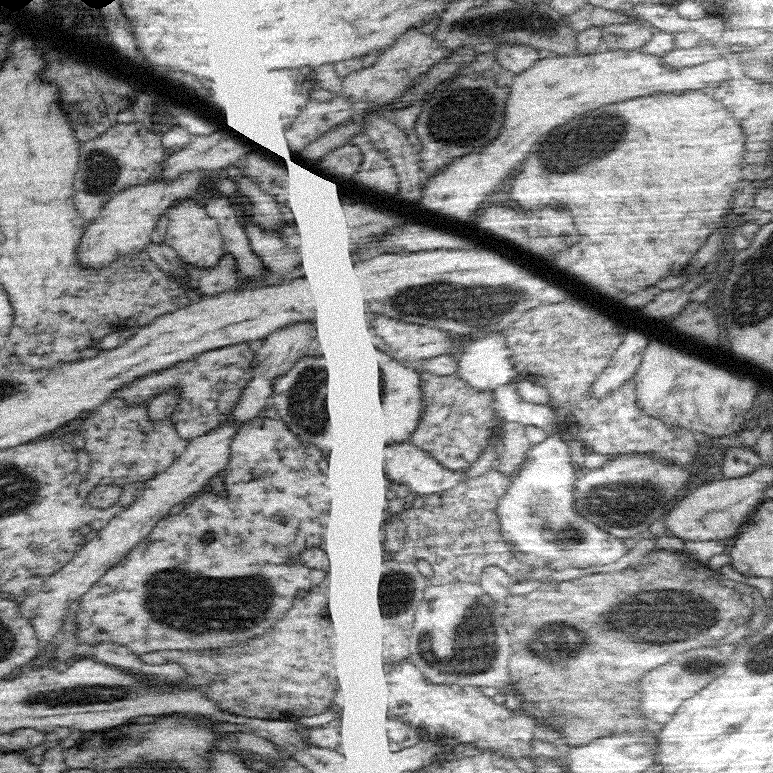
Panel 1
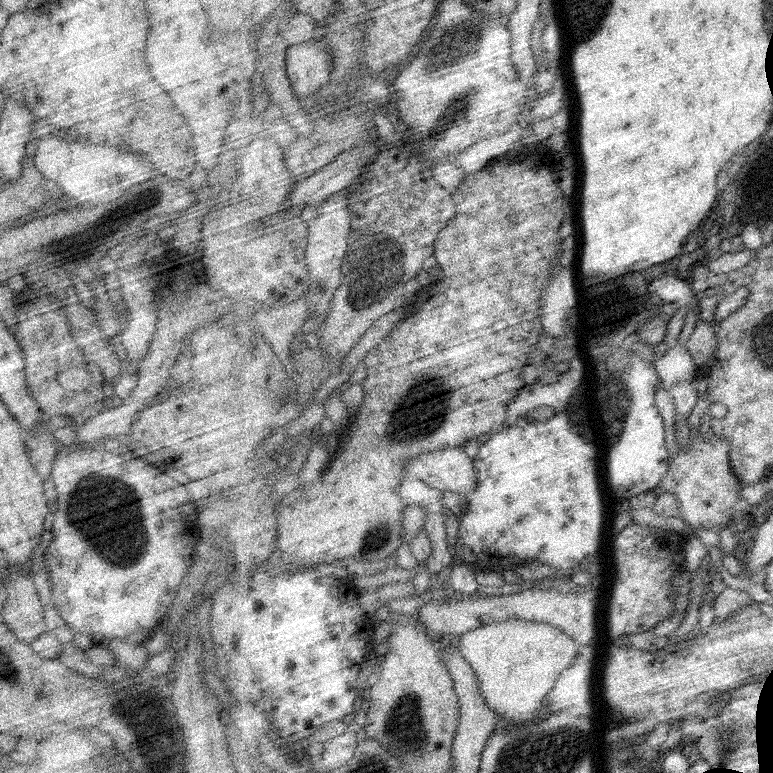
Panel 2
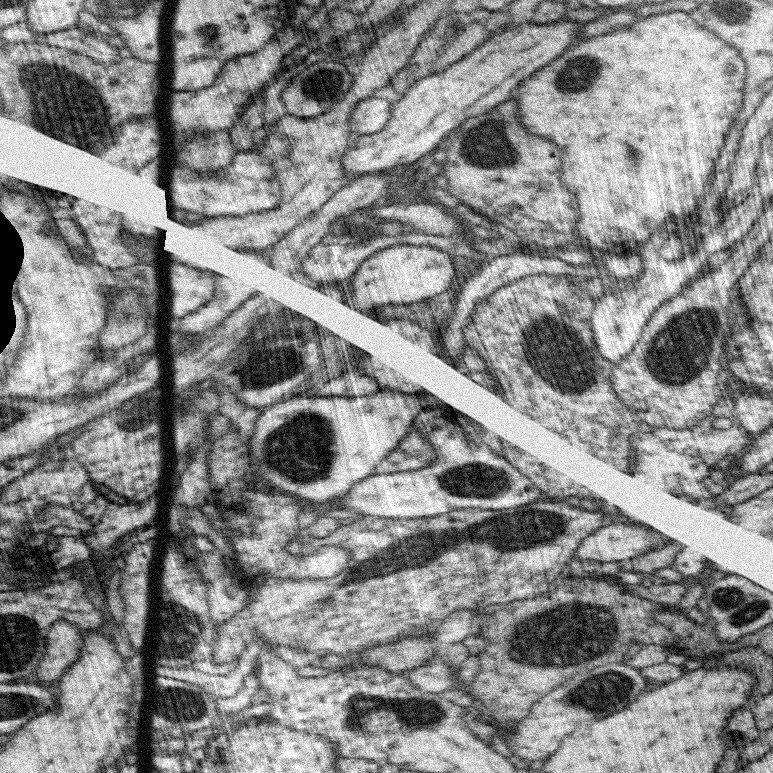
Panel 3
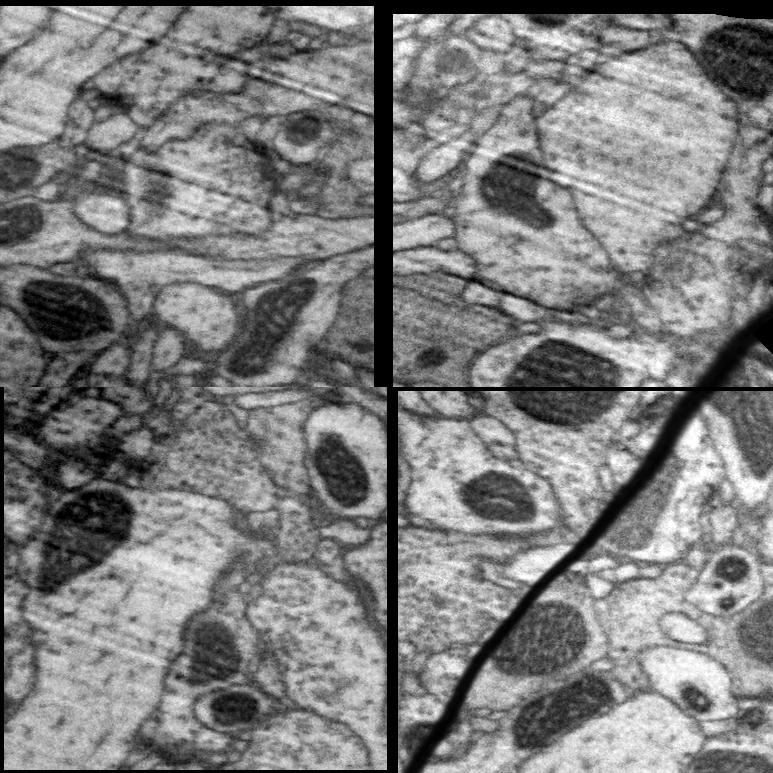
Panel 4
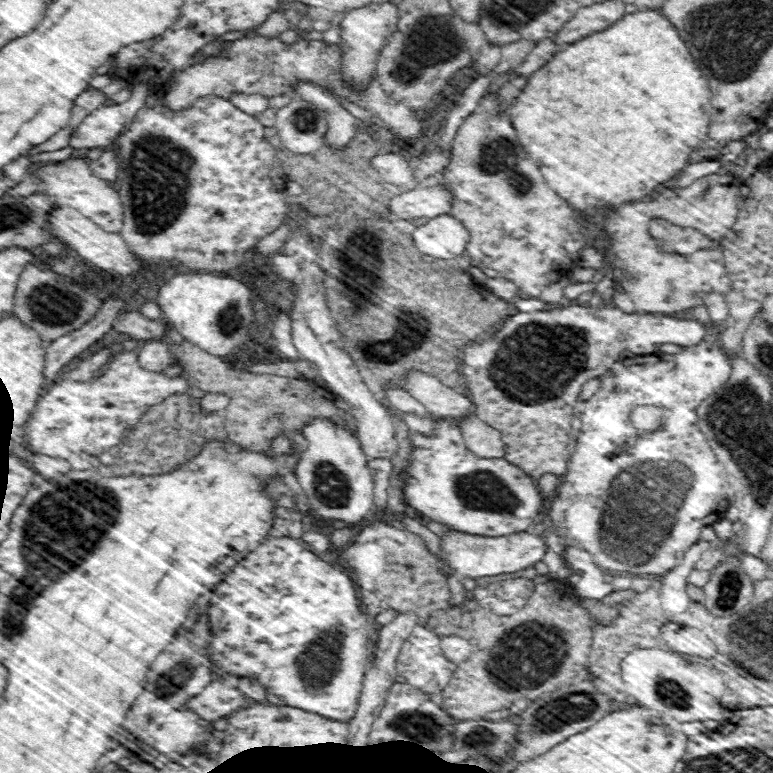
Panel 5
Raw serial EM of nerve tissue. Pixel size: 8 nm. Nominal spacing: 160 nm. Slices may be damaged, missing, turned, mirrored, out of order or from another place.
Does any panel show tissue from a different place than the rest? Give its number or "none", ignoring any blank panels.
2

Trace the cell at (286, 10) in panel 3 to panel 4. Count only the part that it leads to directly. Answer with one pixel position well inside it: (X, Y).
(217, 24)

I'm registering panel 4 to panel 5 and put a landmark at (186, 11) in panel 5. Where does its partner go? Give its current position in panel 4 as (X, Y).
(176, 19)

